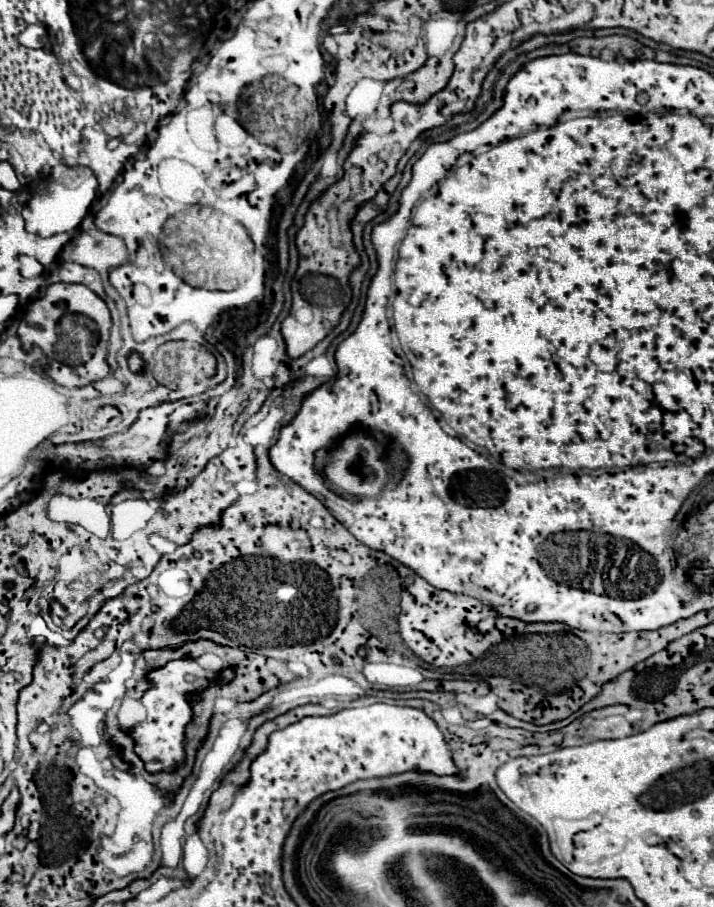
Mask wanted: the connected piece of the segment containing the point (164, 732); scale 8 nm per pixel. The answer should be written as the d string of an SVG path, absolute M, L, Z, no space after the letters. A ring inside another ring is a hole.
M182 659L170 661L166 667L148 673L148 681L152 683L152 689L148 689L142 697L142 703L148 709L148 717L144 725L132 727L132 737L136 739L136 753L146 761L148 771L172 771L184 761L184 727L192 719L192 707L186 695L202 691L214 679L208 679L204 675L204 669L198 667L196 661ZM188 675L196 679L188 681Z

